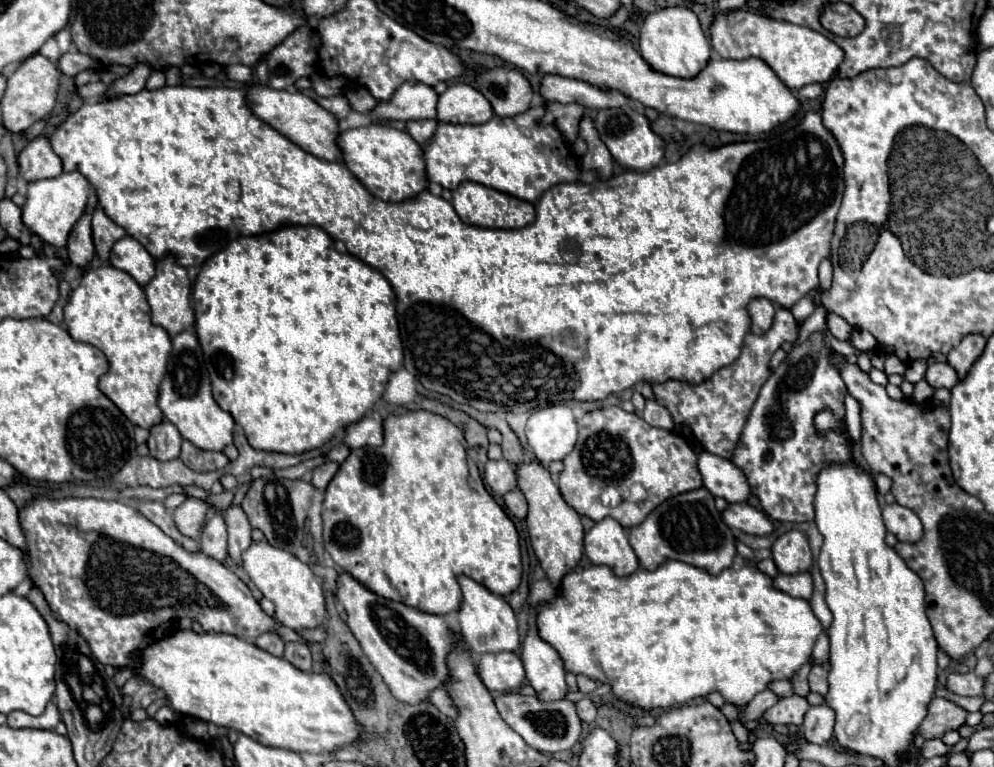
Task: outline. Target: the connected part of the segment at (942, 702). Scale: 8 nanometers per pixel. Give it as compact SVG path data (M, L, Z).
M933 697L931 703L927 705L927 717L923 719L915 735L923 739L941 739L947 731L953 731L965 725L965 717L967 717L967 711L963 707L955 705L949 699Z

